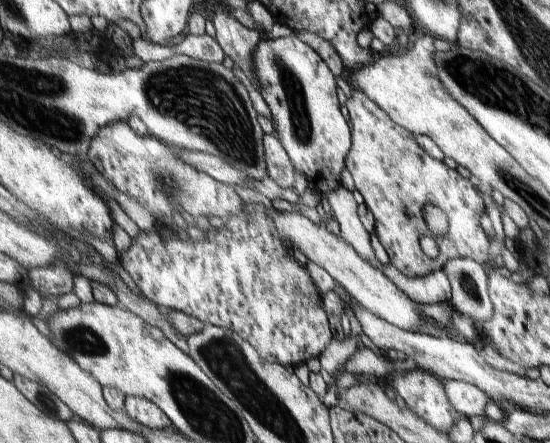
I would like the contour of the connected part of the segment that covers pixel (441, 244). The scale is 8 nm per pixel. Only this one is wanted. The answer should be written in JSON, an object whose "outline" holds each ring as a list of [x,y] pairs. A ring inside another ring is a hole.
{"outline":[[[351,88],[347,110],[351,120],[351,150],[345,156],[345,168],[353,178],[355,190],[363,196],[365,206],[375,218],[375,236],[385,248],[389,264],[407,278],[425,278],[441,270],[445,262],[453,258],[475,260],[481,266],[489,266],[487,238],[479,226],[485,204],[475,180],[467,180],[443,162],[427,156],[415,138],[405,128],[393,124],[393,120],[361,90]],[[425,204],[437,206],[447,216],[445,236],[435,236],[427,228],[423,218]],[[421,236],[431,236],[435,240],[437,258],[427,258],[419,250]]]}

